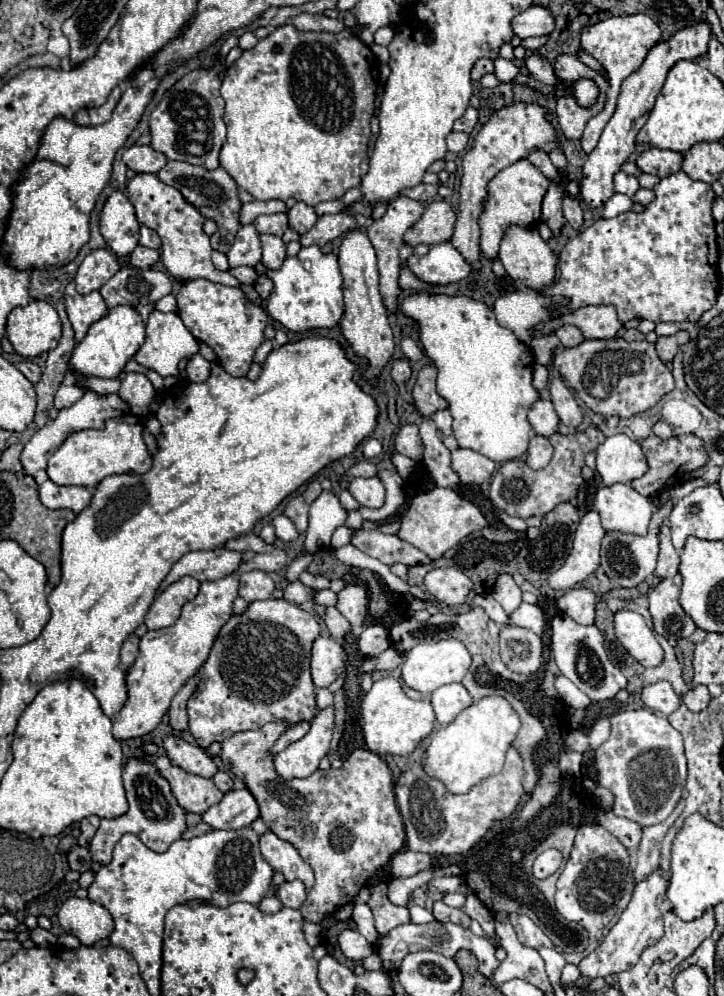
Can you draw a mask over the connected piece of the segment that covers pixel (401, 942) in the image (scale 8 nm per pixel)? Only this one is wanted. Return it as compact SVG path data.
M354 902L354 908L352 908L352 920L356 922L356 930L358 930L372 946L376 946L378 956L380 956L380 960L382 960L382 966L384 966L388 972L400 968L400 962L402 962L402 958L408 954L408 948L424 948L424 950L432 950L432 952L438 952L438 954L442 952L442 954L448 956L448 958L452 958L460 948L466 948L466 950L470 950L470 952L476 954L476 958L478 958L478 962L480 962L480 972L482 972L486 978L490 978L492 972L494 972L494 970L498 968L498 964L500 964L500 962L496 960L496 956L494 956L496 948L488 942L488 938L476 936L476 934L472 934L468 928L462 928L462 926L452 924L452 922L438 922L438 920L432 920L432 922L428 922L428 924L412 924L412 922L408 922L408 924L400 924L400 926L392 928L388 934L378 934L376 928L374 928L374 918L372 918L370 906L368 906L368 904L356 904L356 902Z

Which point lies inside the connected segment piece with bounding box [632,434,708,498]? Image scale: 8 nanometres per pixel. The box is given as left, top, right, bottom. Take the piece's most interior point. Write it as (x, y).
(668, 460)

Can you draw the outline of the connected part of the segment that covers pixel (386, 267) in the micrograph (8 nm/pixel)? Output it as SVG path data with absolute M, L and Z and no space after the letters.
M398 196L396 200L392 200L388 204L388 210L386 214L376 220L370 228L368 228L368 238L376 250L376 256L378 256L378 272L380 272L380 292L382 292L382 298L384 298L384 304L390 312L394 312L398 308L398 294L400 294L400 286L398 286L398 274L400 274L400 258L398 258L398 252L400 252L400 246L402 246L402 234L414 226L422 212L424 212L424 204L418 202L418 200L412 200L412 198L406 198L406 196Z

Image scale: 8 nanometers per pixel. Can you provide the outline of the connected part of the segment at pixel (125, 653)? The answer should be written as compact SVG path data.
M128 636L126 638L126 642L124 642L124 646L122 646L122 650L120 650L120 658L122 658L122 664L124 664L124 668L126 670L130 670L132 668L132 664L134 664L134 660L136 660L136 656L138 656L138 636Z

